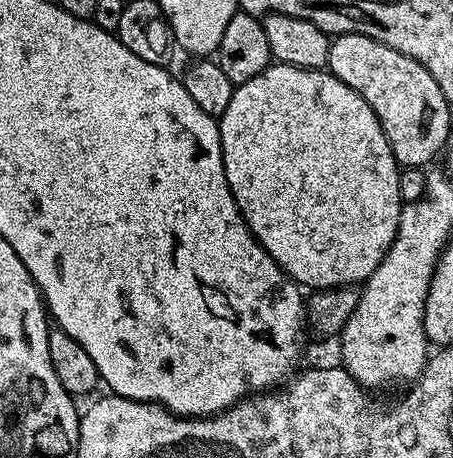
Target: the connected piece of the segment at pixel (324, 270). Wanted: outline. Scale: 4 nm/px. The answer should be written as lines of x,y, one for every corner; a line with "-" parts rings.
275,62
256,77
252,77
252,81
235,86
232,101
228,101
228,109
224,109
217,124
222,142
222,160
228,177
228,189
232,189
232,197
244,221
250,226
250,231
258,238
258,244
265,249
268,257
272,257
272,261
280,265
280,269
289,279
293,279
295,283
306,289
364,284
388,253
396,237
397,226
400,225
403,207
398,180
400,168
384,137
384,129
376,113
372,113
368,101
364,101
360,93
348,89
348,85
344,85
344,81
340,81
335,75
331,75
329,70
309,71
303,67

